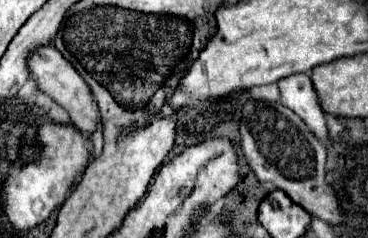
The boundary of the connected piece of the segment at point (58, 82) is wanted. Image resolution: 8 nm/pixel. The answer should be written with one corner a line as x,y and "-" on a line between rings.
44,47
44,51
36,51
32,59
28,59
28,71
32,71
32,79
40,87
42,93
46,93
50,99
54,99
60,107
66,109
70,115
70,121
82,131
82,133
92,133
96,129
96,117
98,117
98,107
92,101
92,93
84,79
74,71
74,67
60,55
60,51
52,47

